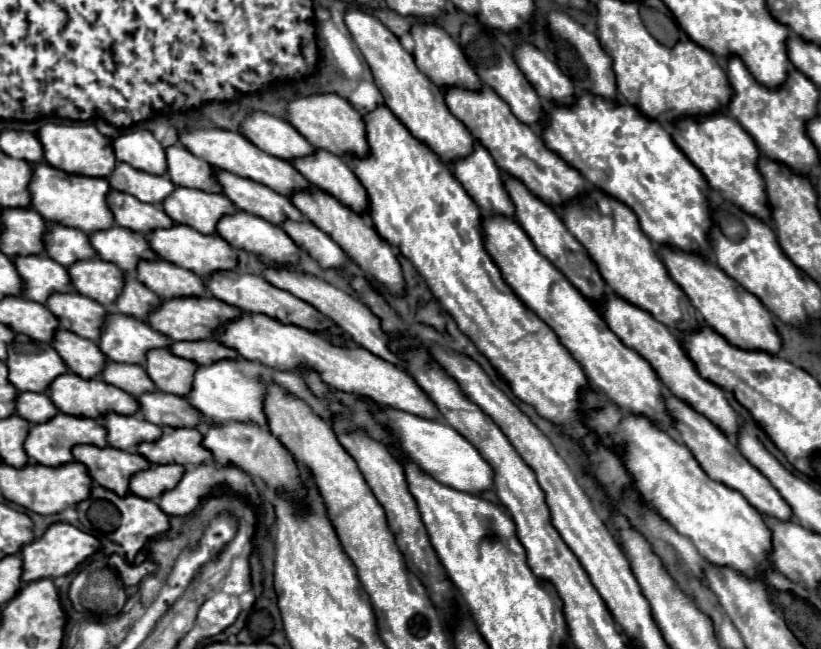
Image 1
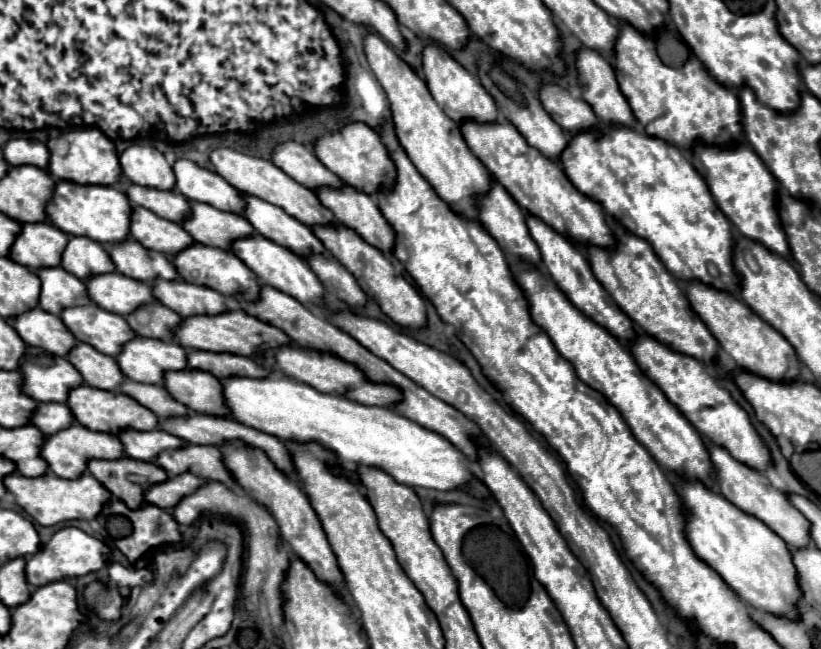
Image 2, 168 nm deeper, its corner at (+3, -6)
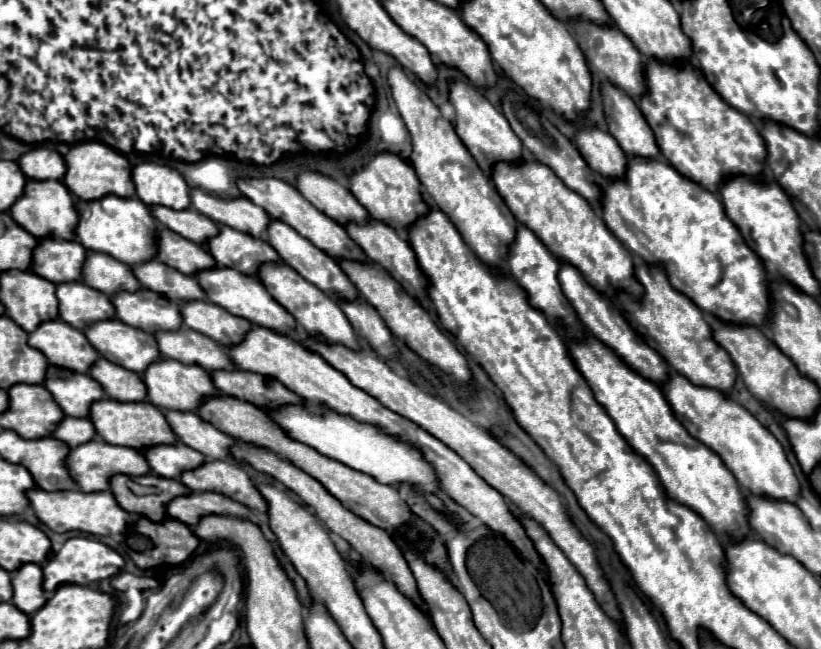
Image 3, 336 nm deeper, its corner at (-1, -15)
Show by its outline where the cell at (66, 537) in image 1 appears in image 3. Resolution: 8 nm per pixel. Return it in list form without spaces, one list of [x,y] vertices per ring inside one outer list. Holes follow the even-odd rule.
[[[83,536],[69,538],[63,544],[63,548],[43,566],[43,574],[45,574],[43,588],[51,594],[63,584],[87,586],[87,584],[93,584],[93,582],[99,582],[99,580],[105,580],[105,578],[119,574],[123,570],[123,564],[125,564],[125,560],[121,558],[121,554],[117,554],[113,548],[109,548],[103,542],[97,542],[93,538],[83,538]]]

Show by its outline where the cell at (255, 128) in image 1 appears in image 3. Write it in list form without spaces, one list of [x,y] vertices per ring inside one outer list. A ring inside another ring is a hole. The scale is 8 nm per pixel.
[[[301,172],[297,178],[297,190],[321,212],[333,216],[341,226],[355,222],[367,224],[369,212],[357,202],[357,198],[337,184],[335,180],[317,172]]]

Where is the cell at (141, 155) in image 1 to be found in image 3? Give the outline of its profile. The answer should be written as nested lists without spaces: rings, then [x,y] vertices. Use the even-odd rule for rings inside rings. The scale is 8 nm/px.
[[[143,162],[133,168],[133,182],[137,196],[147,206],[169,206],[173,210],[185,210],[191,206],[185,178],[169,166]]]

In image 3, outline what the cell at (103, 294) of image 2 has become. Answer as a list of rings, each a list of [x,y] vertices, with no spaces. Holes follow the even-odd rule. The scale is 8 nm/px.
[[[137,290],[137,292],[119,292],[111,296],[117,318],[133,328],[145,330],[145,332],[159,332],[181,328],[181,306],[175,302],[169,302],[165,296],[149,290]]]

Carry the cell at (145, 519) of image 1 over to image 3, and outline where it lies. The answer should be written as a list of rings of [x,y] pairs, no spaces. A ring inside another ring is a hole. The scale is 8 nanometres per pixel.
[[[141,518],[135,524],[135,530],[153,542],[153,550],[149,552],[131,552],[131,558],[139,568],[153,568],[159,564],[177,566],[185,562],[199,546],[193,530],[173,518],[163,522],[151,522],[147,518]]]

